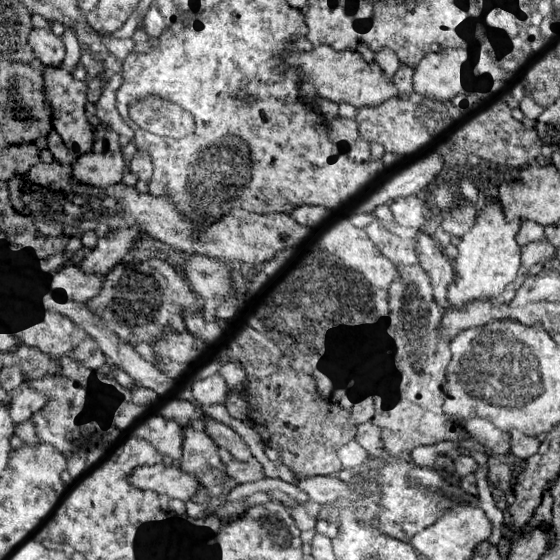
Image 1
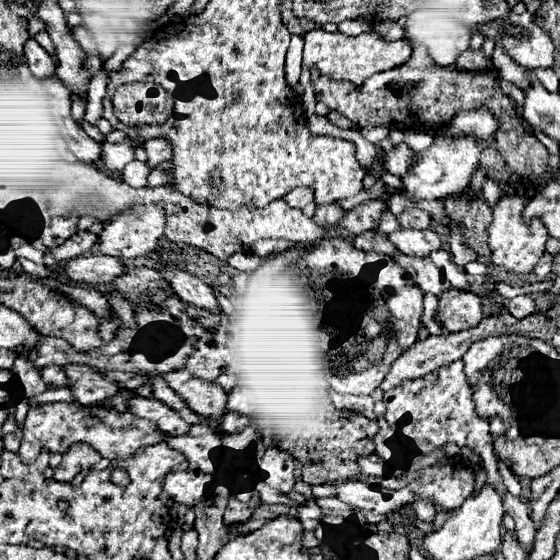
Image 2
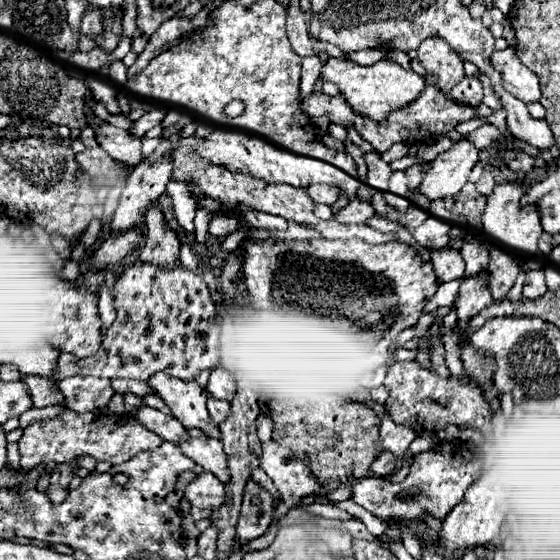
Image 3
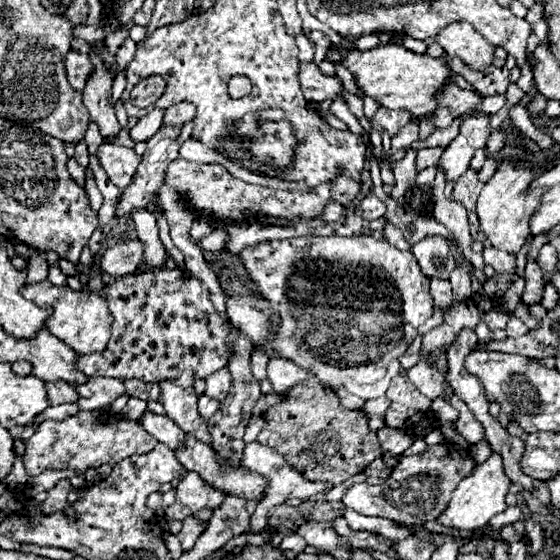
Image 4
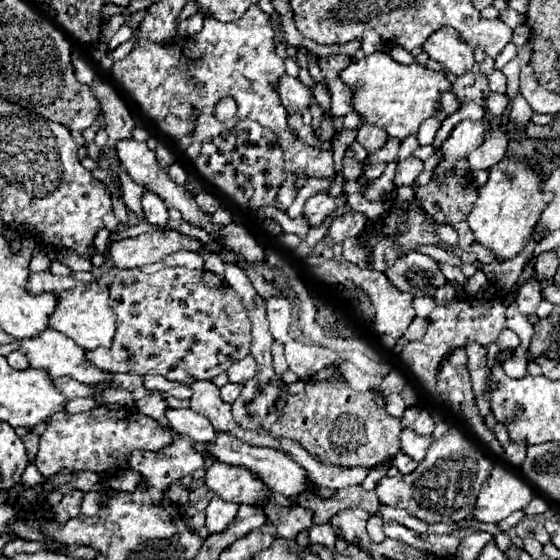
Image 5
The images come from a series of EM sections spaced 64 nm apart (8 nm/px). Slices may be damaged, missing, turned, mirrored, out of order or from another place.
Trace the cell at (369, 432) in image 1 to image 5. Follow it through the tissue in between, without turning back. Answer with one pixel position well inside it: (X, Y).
(414, 419)

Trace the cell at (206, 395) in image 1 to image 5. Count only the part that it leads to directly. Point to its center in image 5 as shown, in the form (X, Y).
(242, 372)

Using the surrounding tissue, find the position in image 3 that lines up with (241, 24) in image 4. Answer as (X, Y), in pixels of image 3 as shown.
(245, 47)

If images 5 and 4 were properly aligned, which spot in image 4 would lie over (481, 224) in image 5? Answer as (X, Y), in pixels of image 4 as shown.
(487, 210)

